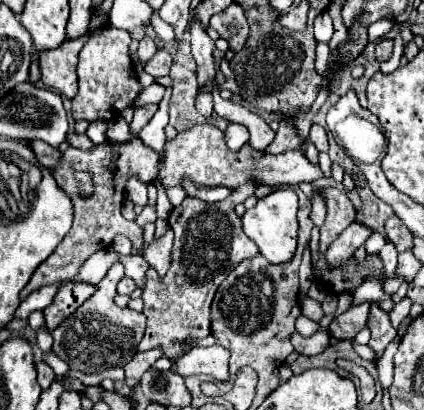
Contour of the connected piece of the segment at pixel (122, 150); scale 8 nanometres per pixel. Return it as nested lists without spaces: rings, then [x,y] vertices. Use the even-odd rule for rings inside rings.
[[[140,138],[125,143],[104,142],[98,144],[93,150],[84,151],[78,148],[67,148],[62,152],[62,160],[58,167],[51,168],[51,174],[58,186],[66,192],[73,204],[75,218],[71,230],[65,234],[63,242],[55,248],[55,252],[39,264],[35,274],[31,276],[29,284],[23,288],[21,298],[27,298],[33,290],[43,288],[47,284],[53,284],[57,280],[69,280],[77,274],[81,264],[97,250],[109,248],[113,238],[125,232],[141,232],[141,228],[135,222],[129,222],[121,214],[123,204],[123,190],[127,180],[132,176],[138,177],[145,183],[152,182],[159,174],[159,160],[157,152],[145,146]],[[88,171],[93,174],[95,182],[95,194],[91,197],[83,197],[78,193],[79,182],[75,180],[75,172]]]

